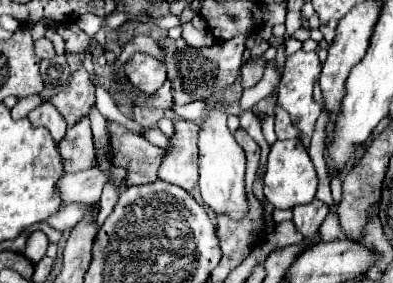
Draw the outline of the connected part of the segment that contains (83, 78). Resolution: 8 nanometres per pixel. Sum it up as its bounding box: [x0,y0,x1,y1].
[47,69,95,127]

